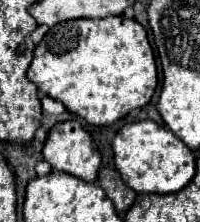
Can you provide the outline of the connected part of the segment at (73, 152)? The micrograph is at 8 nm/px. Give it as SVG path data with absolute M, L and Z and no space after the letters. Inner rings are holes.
M75 119L57 123L49 131L43 157L53 169L89 183L97 181L101 169L101 153L97 151L93 137Z

